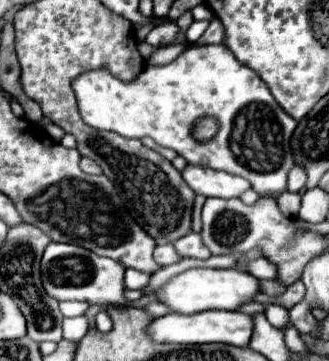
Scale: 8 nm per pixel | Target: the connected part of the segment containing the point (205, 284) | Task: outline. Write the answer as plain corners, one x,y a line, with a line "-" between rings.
189,269
177,277
173,277
169,283
165,283
161,289
155,291
161,303
169,305
177,313
199,313
207,309
227,309
237,311
241,305
251,303
253,297
261,291
259,279
251,277
249,273
243,273
239,269

